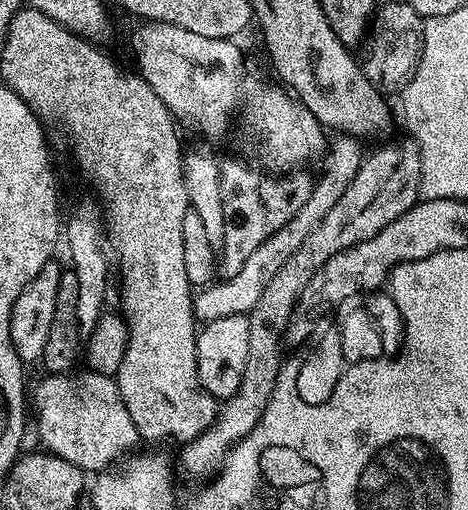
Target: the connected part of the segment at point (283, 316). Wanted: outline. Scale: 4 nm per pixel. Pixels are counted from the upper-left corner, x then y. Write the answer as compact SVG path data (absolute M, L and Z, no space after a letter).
M392 141L381 149L367 154L358 167L358 175L350 179L350 187L346 187L342 199L334 203L334 207L306 235L306 243L290 255L290 259L280 268L278 275L270 279L266 291L262 291L262 299L253 307L248 318L248 350L242 362L238 391L230 395L219 406L214 423L201 437L195 437L183 446L180 453L180 465L188 477L211 478L224 463L224 457L232 450L236 442L242 440L260 421L261 414L274 387L276 377L280 374L282 356L280 357L280 337L285 336L292 308L306 283L330 259L330 255L338 255L343 249L365 244L376 237L382 227L394 223L398 215L410 211L420 197L420 149L415 141Z

